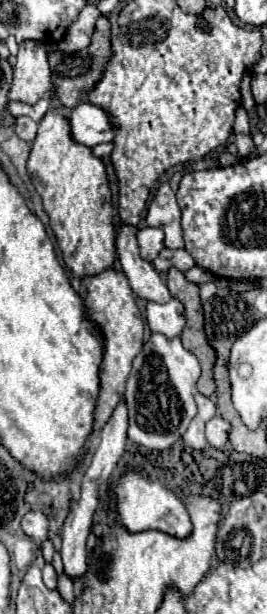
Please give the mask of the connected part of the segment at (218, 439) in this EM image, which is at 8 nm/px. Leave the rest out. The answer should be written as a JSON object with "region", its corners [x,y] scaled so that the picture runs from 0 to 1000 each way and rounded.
{"region":[[[794,679],[772,689],[772,715],[794,728],[839,728],[854,721],[854,702],[861,689],[839,686],[831,679]]]}

